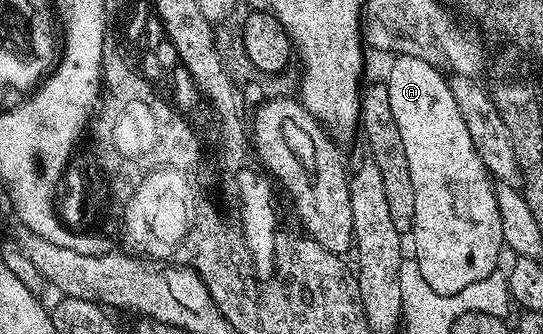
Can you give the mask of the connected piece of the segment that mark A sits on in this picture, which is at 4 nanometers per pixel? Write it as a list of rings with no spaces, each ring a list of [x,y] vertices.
[[[399,55],[392,61],[395,62],[392,63],[391,70],[388,71],[387,78],[385,78],[385,84],[389,91],[389,107],[393,111],[393,120],[397,123],[397,128],[401,130],[401,144],[405,146],[405,155],[409,158],[409,179],[413,179],[413,196],[417,202],[413,206],[413,223],[410,231],[410,236],[415,237],[413,259],[418,263],[425,283],[429,283],[429,287],[433,287],[433,291],[437,291],[441,295],[453,295],[457,291],[462,291],[464,287],[469,287],[473,283],[485,279],[490,273],[494,273],[500,268],[499,252],[504,252],[505,246],[501,231],[501,211],[497,211],[496,182],[487,172],[481,155],[477,155],[477,147],[473,147],[473,139],[469,137],[469,127],[465,127],[465,119],[461,119],[461,107],[457,107],[457,99],[453,97],[451,82],[446,76],[443,78],[444,70],[439,65],[430,65],[428,61],[420,57]]]

